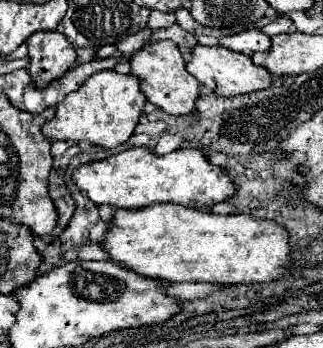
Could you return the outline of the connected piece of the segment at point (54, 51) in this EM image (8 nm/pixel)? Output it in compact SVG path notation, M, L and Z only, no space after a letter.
M39 31L25 43L31 57L29 73L37 87L47 87L53 79L71 69L77 59L73 45L59 31Z

